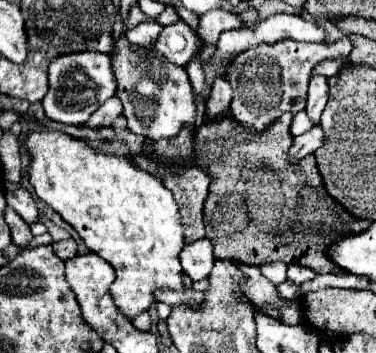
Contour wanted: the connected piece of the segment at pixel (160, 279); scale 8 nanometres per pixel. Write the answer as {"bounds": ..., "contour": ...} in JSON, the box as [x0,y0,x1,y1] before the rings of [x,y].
{"bounds":[24,119,184,317],"contour":[[[36,119],[26,121],[28,135],[24,145],[30,157],[30,183],[36,189],[36,195],[78,231],[86,247],[106,259],[116,269],[116,281],[112,283],[110,293],[120,311],[124,311],[124,315],[128,317],[134,317],[154,303],[154,289],[182,289],[182,265],[178,253],[184,247],[184,235],[180,211],[172,191],[168,191],[158,177],[136,167],[130,155],[100,153],[84,139],[76,139],[68,133],[48,129]]]}

